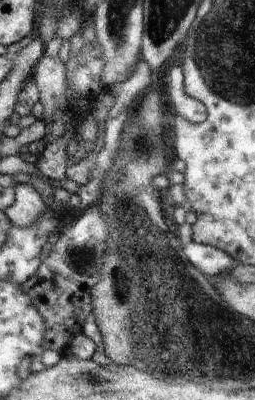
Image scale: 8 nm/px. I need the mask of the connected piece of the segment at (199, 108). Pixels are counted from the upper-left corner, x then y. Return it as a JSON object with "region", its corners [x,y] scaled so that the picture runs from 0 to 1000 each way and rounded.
{"region":[[[690,163],[647,188],[663,205],[659,243],[671,245],[671,258],[694,278],[686,290],[718,290],[761,310],[796,308],[812,293],[804,263],[725,233],[714,168]]]}

